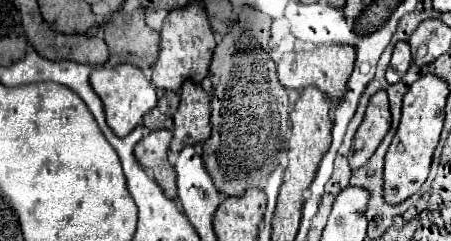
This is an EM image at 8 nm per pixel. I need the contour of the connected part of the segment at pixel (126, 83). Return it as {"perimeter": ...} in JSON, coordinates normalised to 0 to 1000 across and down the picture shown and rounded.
{"perimeter":[[[286,261],[255,270],[246,286],[211,278],[202,295],[197,344],[211,369],[211,386],[220,394],[220,411],[228,419],[237,519],[251,535],[251,552],[259,568],[286,560],[313,510],[317,477],[330,469],[348,436],[348,378],[344,378],[344,361],[322,328],[322,311],[317,311],[317,295],[308,278],[295,278]]]}

